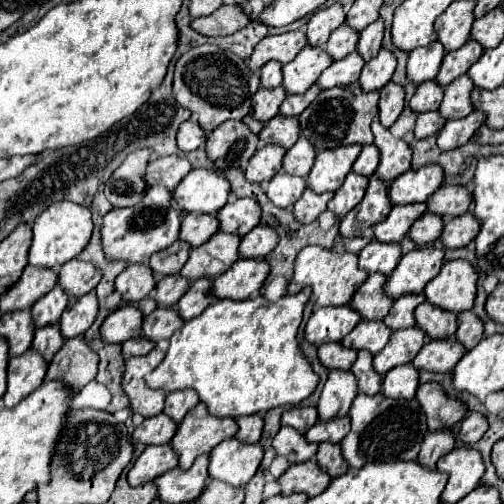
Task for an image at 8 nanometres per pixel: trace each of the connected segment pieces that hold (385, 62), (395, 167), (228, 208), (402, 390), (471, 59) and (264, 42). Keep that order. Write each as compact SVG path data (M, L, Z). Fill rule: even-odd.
M381 49L377 57L373 57L373 61L365 63L361 77L359 77L359 87L361 91L369 93L369 91L381 91L385 83L391 81L391 75L395 71L395 57L391 51Z
M377 119L371 125L371 131L375 135L373 145L379 149L381 159L375 175L385 183L391 185L399 175L405 173L405 169L411 169L411 153L405 141L395 139L389 129L385 129Z
M235 199L217 211L219 231L233 235L247 235L259 223L261 209L253 199Z
M399 365L383 377L381 393L389 399L413 399L419 387L419 373L413 365Z
M469 39L461 49L445 53L441 69L435 77L435 83L441 87L447 87L455 77L467 73L469 65L473 65L481 57L481 53L483 53L483 47L473 39Z
M301 29L281 33L281 35L271 35L259 41L255 47L251 59L249 59L249 69L259 71L267 61L279 61L279 63L289 63L295 59L295 55L307 45L307 37Z

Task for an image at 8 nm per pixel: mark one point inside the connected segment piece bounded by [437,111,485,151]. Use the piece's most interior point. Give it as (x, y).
(455, 133)

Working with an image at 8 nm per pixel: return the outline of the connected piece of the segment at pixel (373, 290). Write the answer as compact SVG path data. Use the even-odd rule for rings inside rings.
M373 273L355 291L349 307L355 309L361 315L361 319L379 321L379 319L385 317L385 313L389 313L389 309L393 305L393 299L385 297L385 293L381 293L381 285L383 283L385 283L385 275Z

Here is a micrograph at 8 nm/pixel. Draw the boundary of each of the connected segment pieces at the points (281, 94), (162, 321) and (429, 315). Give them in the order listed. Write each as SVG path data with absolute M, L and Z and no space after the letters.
M277 87L277 89L259 89L251 101L251 115L253 119L261 121L261 123L267 123L271 121L277 113L279 113L279 107L285 99L285 89Z
M175 307L171 309L155 309L151 315L143 319L143 337L147 341L159 343L161 339L171 339L173 333L183 325L181 317L177 317Z
M427 301L415 309L415 321L429 339L447 339L457 329L457 315L445 313L443 309L433 309Z

